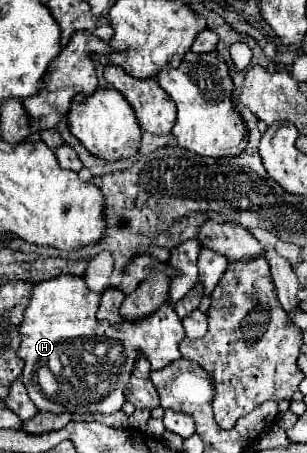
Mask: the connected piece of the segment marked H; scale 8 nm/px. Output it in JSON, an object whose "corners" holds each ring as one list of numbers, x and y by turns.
{"corners":[[187,240,171,248,171,258,167,260,167,264,175,268,169,288,171,300,167,300,163,308,157,308,153,316,147,316,147,320,127,324,127,320,121,318,119,328,107,324,107,320,97,320,97,292,91,292,77,276,59,274,35,286,19,330,19,356,25,360,21,382,33,404,53,414,115,414,125,402,123,390,139,356,145,356,153,370,161,370,179,360,179,344,185,338,185,330,181,318,175,314,175,302,179,302,197,282,199,252,201,244,197,240]]}

